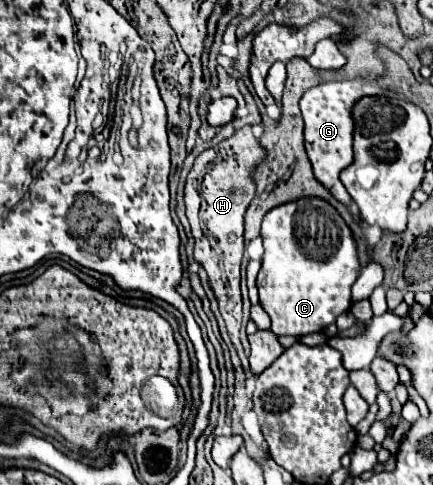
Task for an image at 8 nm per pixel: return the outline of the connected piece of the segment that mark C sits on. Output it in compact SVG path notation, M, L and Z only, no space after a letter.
M299 198L297 202L285 202L285 206L275 206L273 210L269 210L269 214L265 214L263 218L263 228L261 228L261 238L263 238L263 246L265 246L265 254L263 254L263 266L259 270L259 276L257 276L257 288L259 288L259 300L261 300L261 306L263 310L271 316L271 330L277 334L277 336L283 336L283 334L311 334L311 332L321 332L325 330L327 326L335 324L337 316L345 314L351 310L353 302L351 302L351 286L355 284L357 276L359 276L359 270L361 270L361 264L359 264L359 254L357 254L357 240L351 232L351 228L347 226L347 222L341 218L341 214L323 198Z

